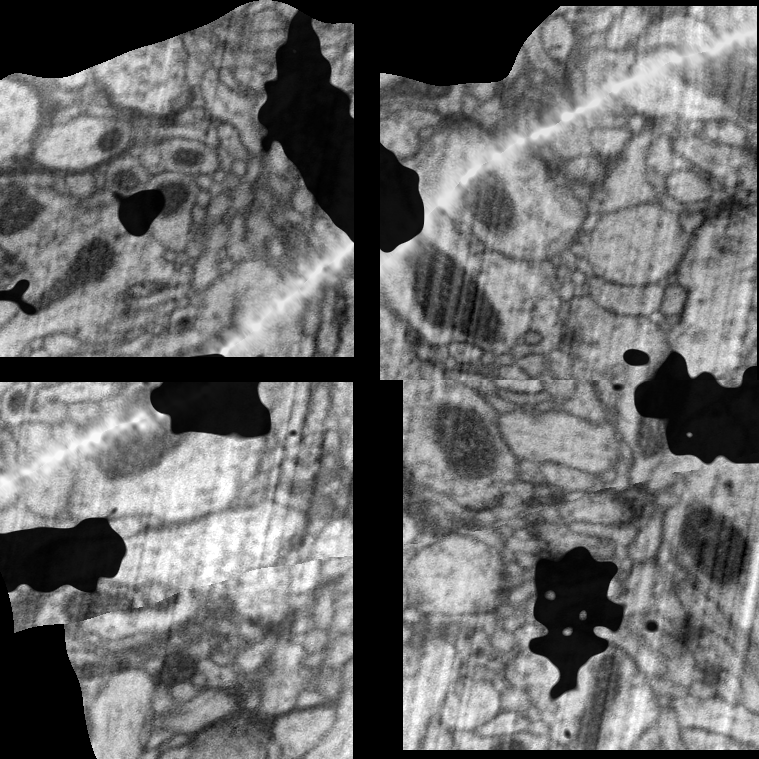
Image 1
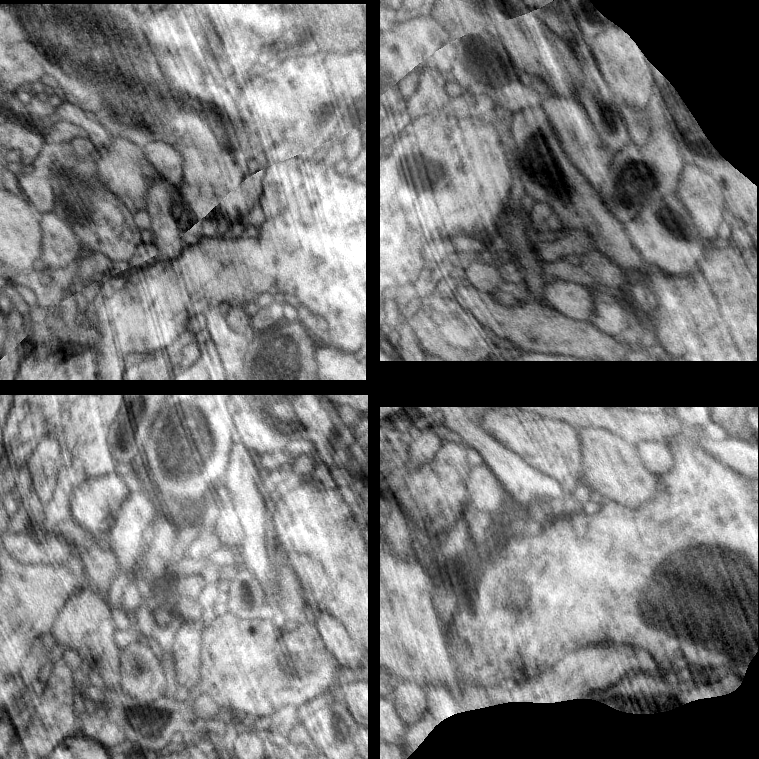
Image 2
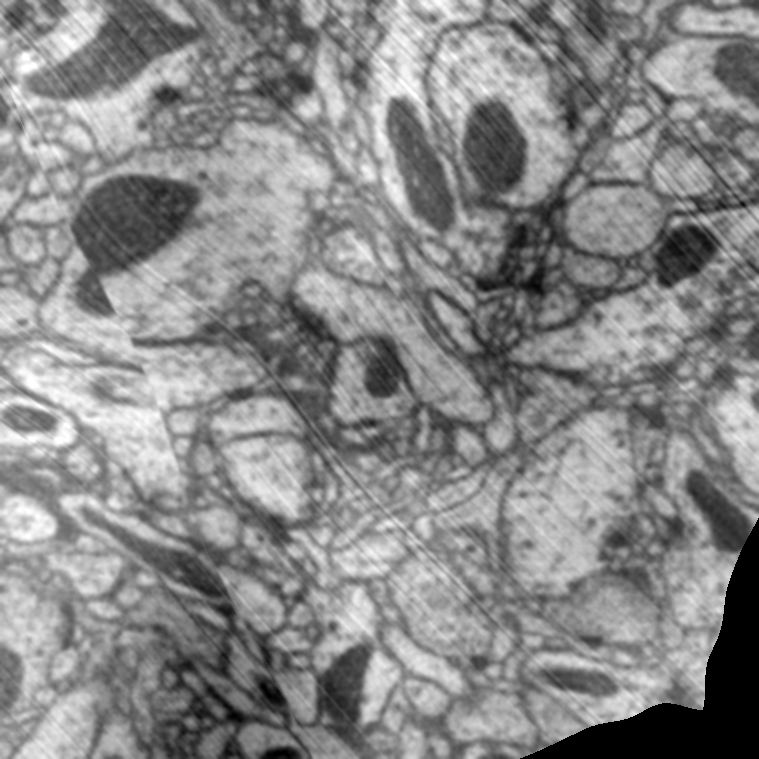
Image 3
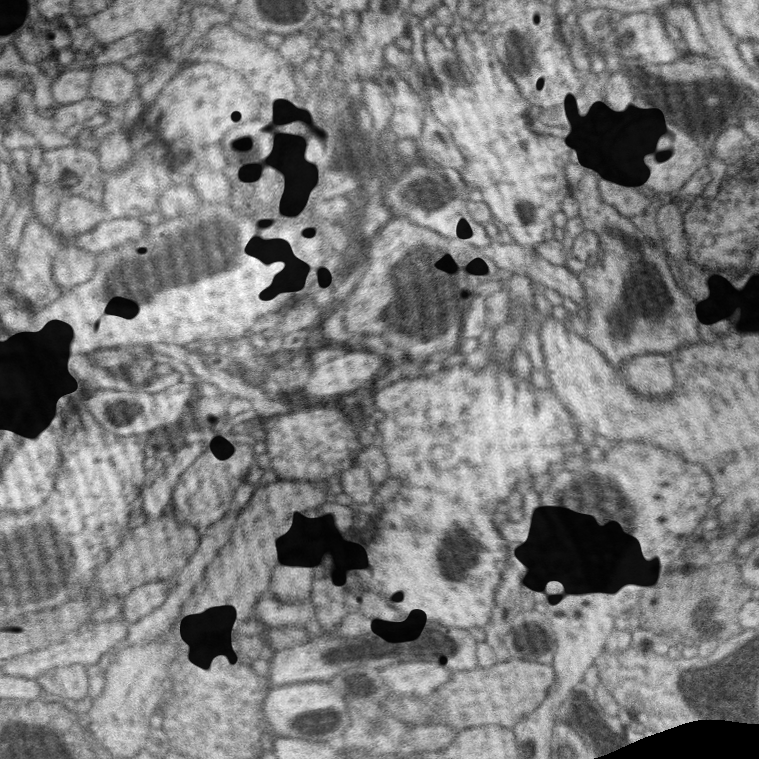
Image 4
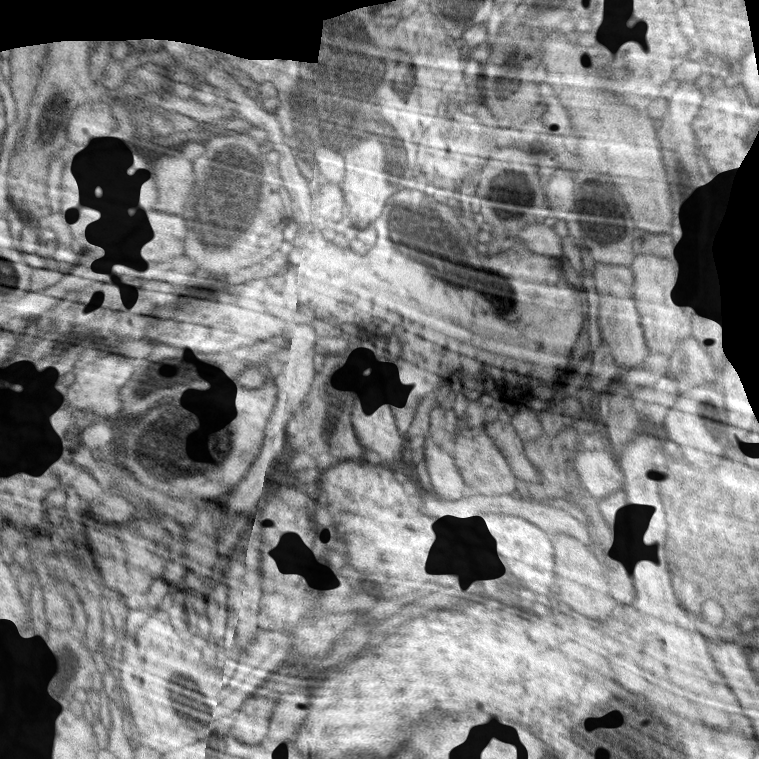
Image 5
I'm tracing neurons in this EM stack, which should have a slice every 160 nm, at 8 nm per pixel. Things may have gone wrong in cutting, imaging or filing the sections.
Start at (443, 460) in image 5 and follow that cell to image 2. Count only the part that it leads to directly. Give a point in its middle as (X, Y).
(520, 478)

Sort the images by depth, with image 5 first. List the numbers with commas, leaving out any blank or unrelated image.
5, 2, 4, 1, 3

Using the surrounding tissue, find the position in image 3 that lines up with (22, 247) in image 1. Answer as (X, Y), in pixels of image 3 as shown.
(71, 8)

